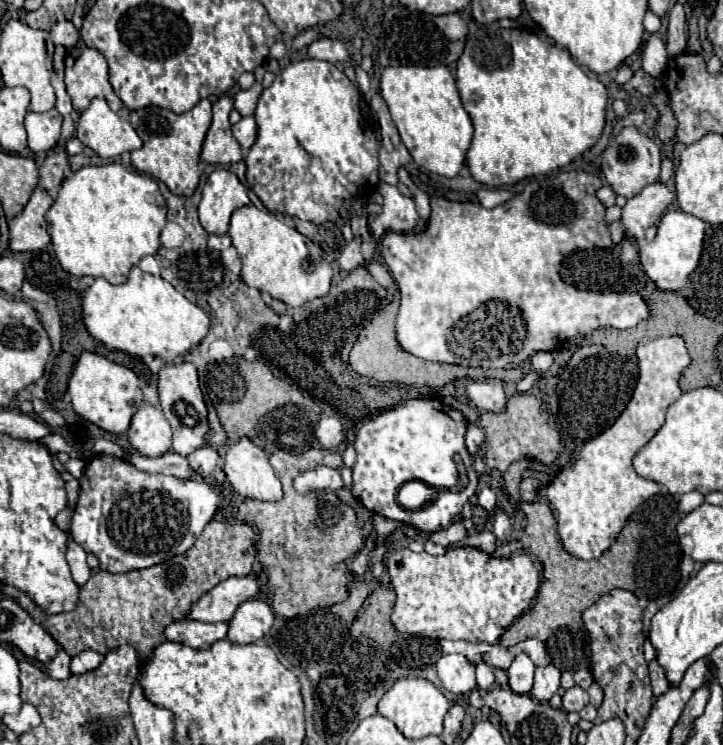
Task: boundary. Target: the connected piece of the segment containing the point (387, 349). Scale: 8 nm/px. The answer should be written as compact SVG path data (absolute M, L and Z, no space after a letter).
M395 294L395 298L391 300L389 306L385 306L383 310L379 310L373 320L359 332L359 338L349 354L349 364L351 368L359 374L359 376L365 376L365 378L371 378L371 380L377 380L377 382L393 382L393 384L405 384L405 386L431 386L431 388L437 388L437 386L445 386L457 378L467 378L469 376L469 368L463 368L463 366L455 366L455 364L439 364L439 362L425 362L421 358L413 358L413 354L409 352L403 352L397 338L395 338L395 318L397 318L397 308L399 308L399 298Z

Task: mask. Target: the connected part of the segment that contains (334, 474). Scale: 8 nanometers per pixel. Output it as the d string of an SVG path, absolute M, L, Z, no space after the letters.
M319 466L315 470L307 470L303 474L299 474L295 478L295 488L305 494L309 490L317 490L317 488L343 488L343 480L339 476L339 470L327 468L327 466Z

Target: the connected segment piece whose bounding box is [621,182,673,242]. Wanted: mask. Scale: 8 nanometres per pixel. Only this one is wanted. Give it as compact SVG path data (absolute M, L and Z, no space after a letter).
M649 184L641 194L627 200L623 206L621 222L625 224L625 234L637 242L645 240L645 230L661 220L673 200L671 190L661 184Z

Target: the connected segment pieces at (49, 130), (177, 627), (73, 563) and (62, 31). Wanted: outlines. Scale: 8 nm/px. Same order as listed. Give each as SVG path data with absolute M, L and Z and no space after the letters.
M51 108L43 114L27 112L25 128L27 128L27 144L33 152L47 152L55 148L61 136L61 114L57 108Z
M177 620L165 628L165 636L169 642L183 642L195 650L207 650L213 642L223 640L227 630L227 622L197 622L197 620Z
M69 540L69 546L67 546L67 562L69 562L69 568L71 568L71 574L73 574L73 580L83 586L89 576L91 576L91 568L87 566L87 552L75 542L75 540Z
M67 20L55 22L51 28L51 40L55 46L57 44L61 44L65 48L75 46L79 42L79 30L73 26L73 22L67 22Z

